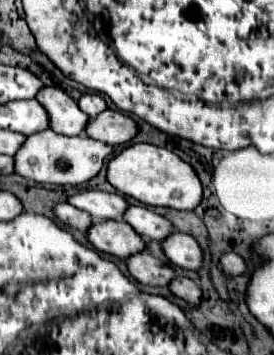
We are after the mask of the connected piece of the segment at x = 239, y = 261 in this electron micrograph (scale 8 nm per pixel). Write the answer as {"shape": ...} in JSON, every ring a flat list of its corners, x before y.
{"shape":[[229,252,229,254,223,254,223,258,221,258,221,268,223,268,229,276,241,276,241,274,245,274,245,270,247,270,247,262,245,262,239,254]]}

